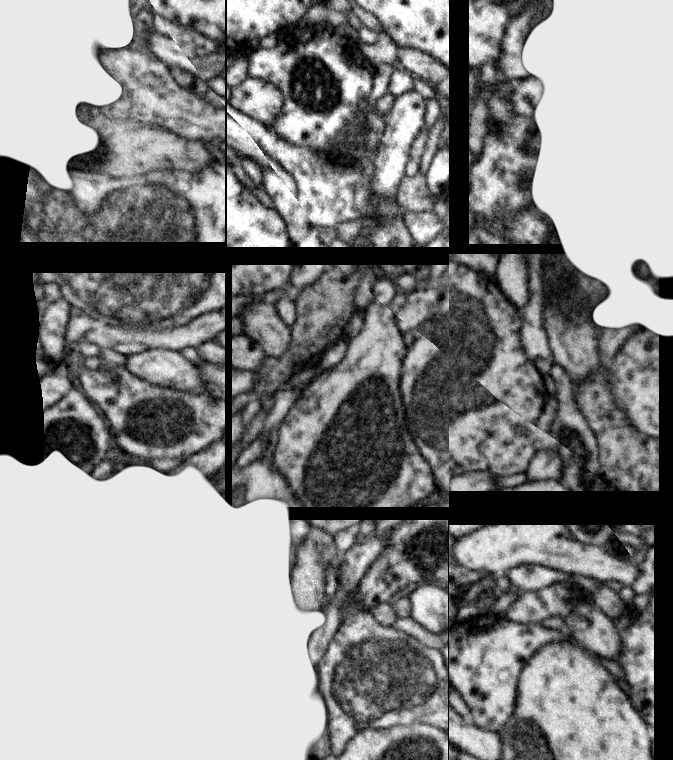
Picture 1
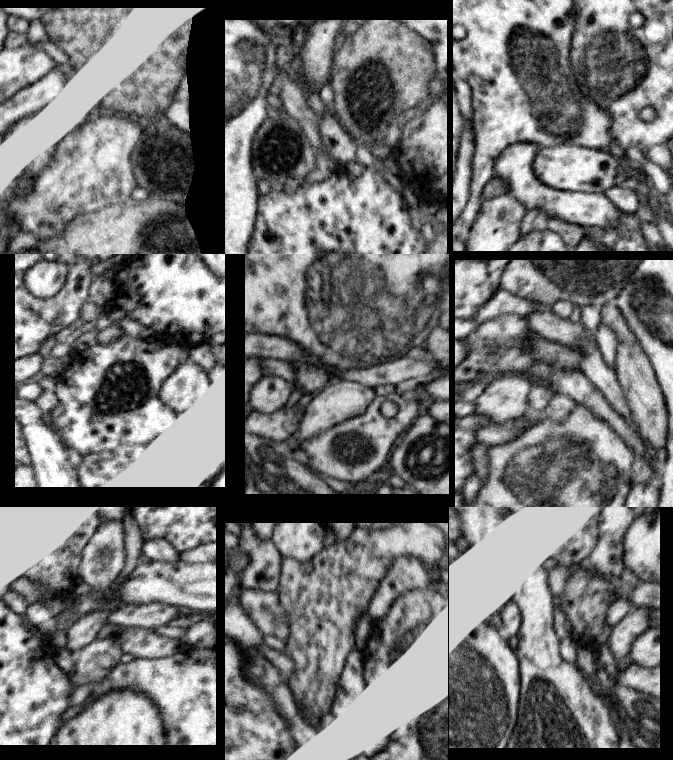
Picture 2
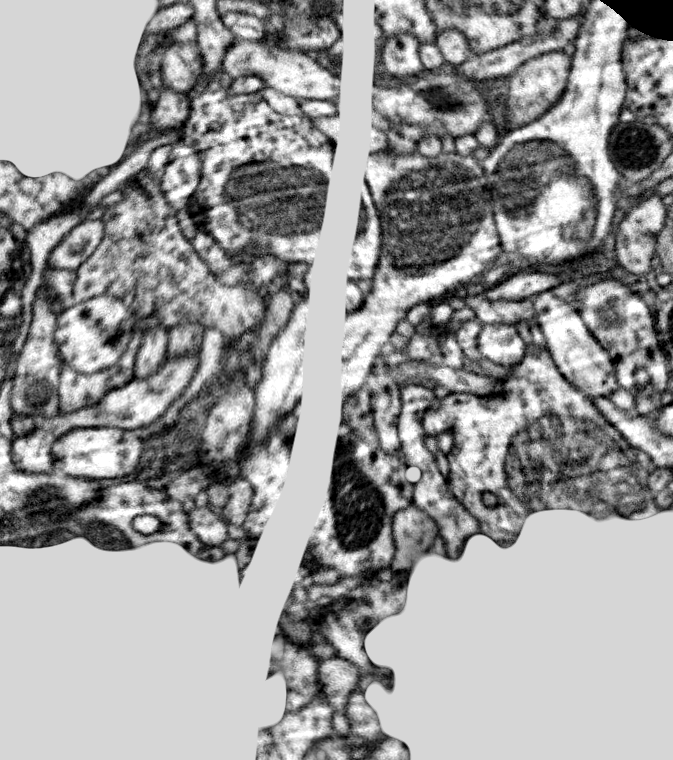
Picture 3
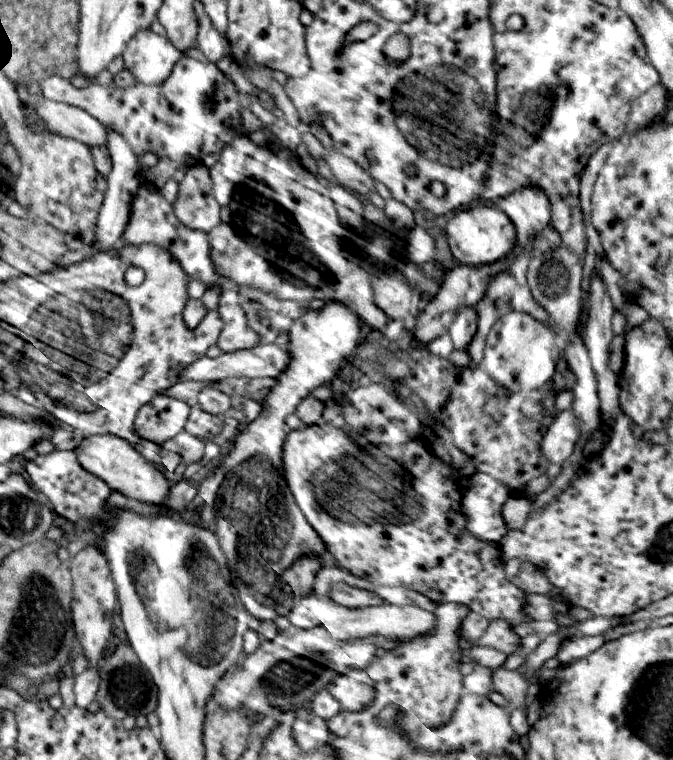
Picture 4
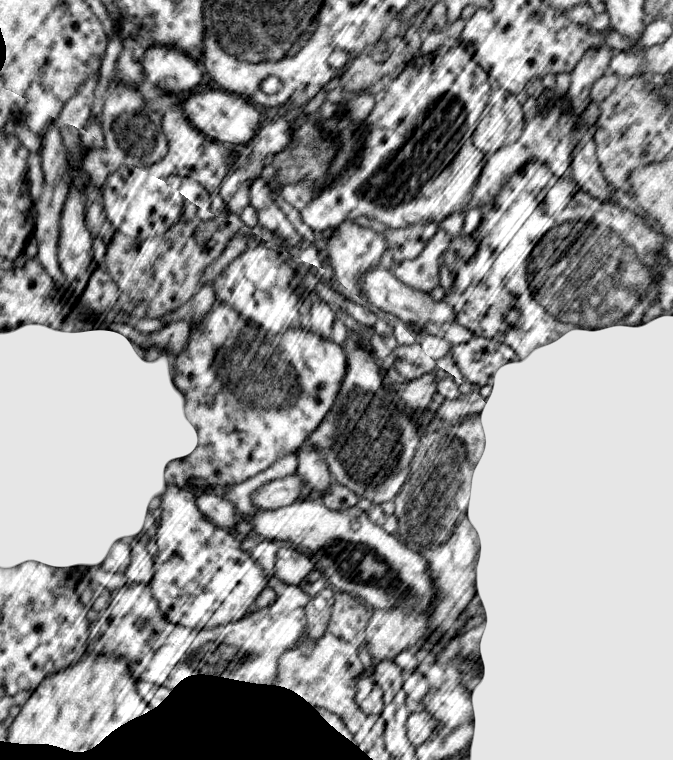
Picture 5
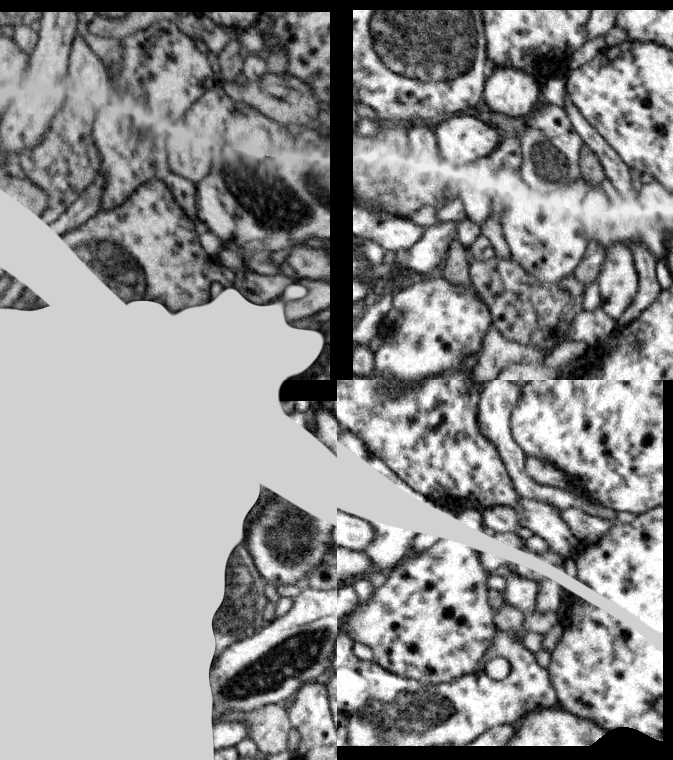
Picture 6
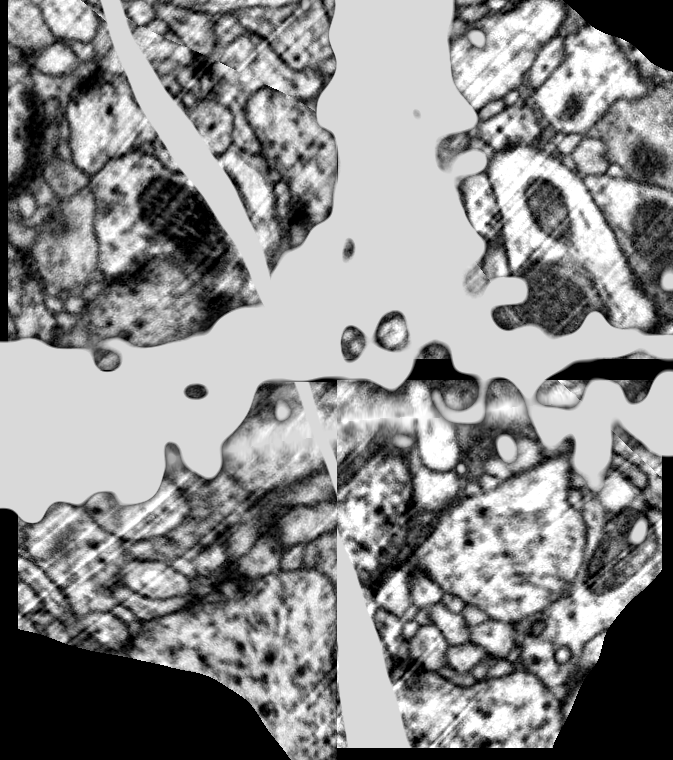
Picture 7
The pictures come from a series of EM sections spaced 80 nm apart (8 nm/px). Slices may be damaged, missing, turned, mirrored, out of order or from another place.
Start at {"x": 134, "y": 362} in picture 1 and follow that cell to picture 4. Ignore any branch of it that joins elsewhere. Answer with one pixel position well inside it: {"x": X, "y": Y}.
{"x": 121, "y": 467}

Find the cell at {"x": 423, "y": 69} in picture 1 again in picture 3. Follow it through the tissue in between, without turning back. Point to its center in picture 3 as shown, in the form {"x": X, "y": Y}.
{"x": 206, "y": 525}

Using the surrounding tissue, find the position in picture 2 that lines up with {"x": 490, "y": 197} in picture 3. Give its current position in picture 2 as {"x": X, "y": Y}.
{"x": 629, "y": 270}

